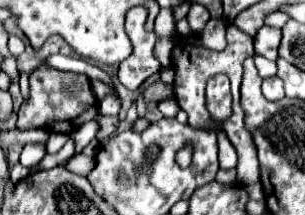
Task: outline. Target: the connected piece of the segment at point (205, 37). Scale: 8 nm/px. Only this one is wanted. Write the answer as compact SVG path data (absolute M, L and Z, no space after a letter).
M209 20L207 26L197 36L205 48L223 50L225 48L225 22Z

